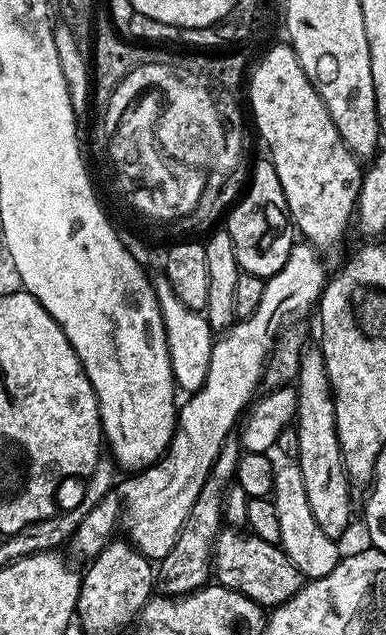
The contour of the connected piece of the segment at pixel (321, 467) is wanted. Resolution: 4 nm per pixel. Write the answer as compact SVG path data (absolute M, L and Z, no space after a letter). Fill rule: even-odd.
M307 346L302 350L296 377L298 410L296 427L298 429L298 451L296 461L303 475L304 491L308 507L316 525L328 536L337 541L350 524L351 487L340 454L340 442L336 434L336 414L334 413L334 394L330 390L328 370L324 366L322 349Z

